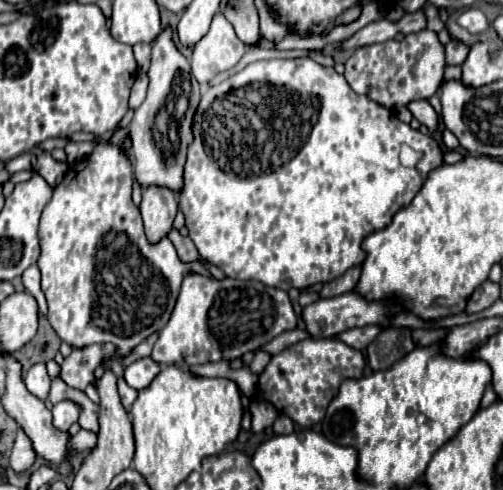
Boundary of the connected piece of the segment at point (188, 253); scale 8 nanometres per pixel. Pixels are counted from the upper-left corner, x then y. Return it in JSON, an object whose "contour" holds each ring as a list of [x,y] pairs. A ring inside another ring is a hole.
{"contour":[[[175,228],[171,232],[173,232],[173,246],[179,254],[179,260],[183,260],[183,262],[203,262],[203,258],[199,256],[199,252],[197,252],[197,248],[195,248],[195,244],[189,236],[181,236],[179,230]]]}

